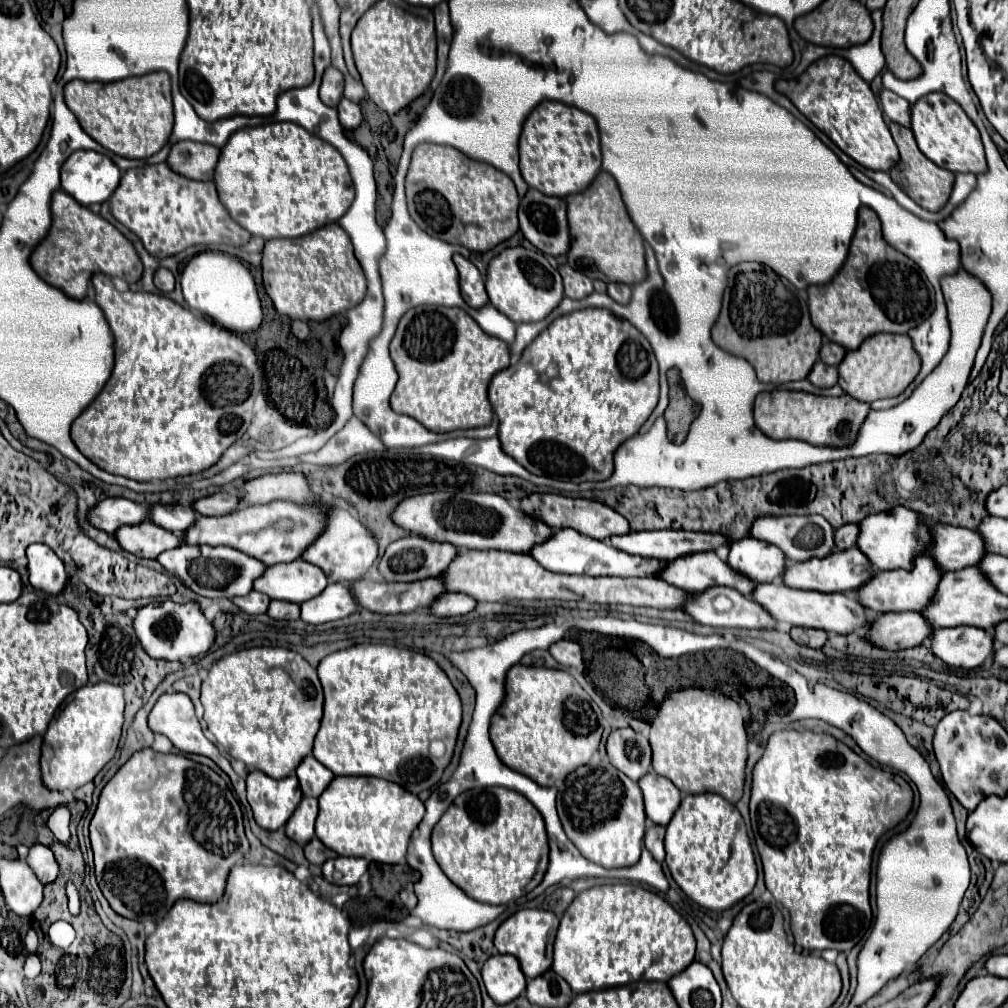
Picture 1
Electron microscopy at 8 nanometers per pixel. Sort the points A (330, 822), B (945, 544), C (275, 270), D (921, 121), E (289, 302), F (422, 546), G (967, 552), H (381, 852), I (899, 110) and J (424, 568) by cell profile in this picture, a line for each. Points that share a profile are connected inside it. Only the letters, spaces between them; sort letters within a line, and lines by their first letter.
A H
B G
C E
D
F J
I

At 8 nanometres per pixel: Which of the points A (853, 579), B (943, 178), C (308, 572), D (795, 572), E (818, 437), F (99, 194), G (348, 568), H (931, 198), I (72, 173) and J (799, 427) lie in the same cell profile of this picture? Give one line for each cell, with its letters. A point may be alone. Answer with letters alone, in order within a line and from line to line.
A D
B H
C
E J
F I
G

